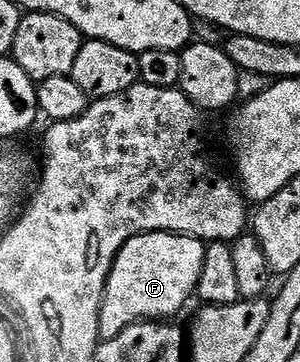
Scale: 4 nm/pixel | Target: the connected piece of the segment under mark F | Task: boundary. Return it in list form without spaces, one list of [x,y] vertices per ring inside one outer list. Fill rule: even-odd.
[[[165,230],[153,234],[139,234],[130,239],[118,252],[104,289],[104,299],[100,305],[101,339],[118,336],[135,322],[171,319],[171,314],[178,313],[188,301],[193,301],[198,276],[202,276],[205,249],[205,243],[198,238],[192,238],[188,234],[168,234]]]

